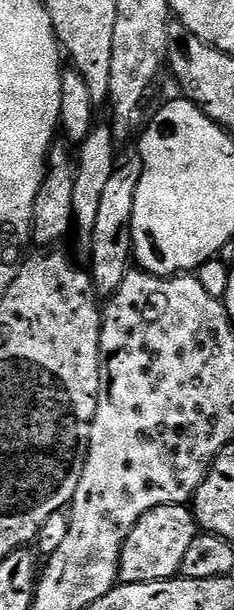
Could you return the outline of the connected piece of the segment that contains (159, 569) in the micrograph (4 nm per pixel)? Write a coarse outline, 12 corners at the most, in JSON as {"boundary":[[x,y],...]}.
{"boundary":[[189,505],[152,508],[128,532],[122,582],[178,574],[199,533]]}

